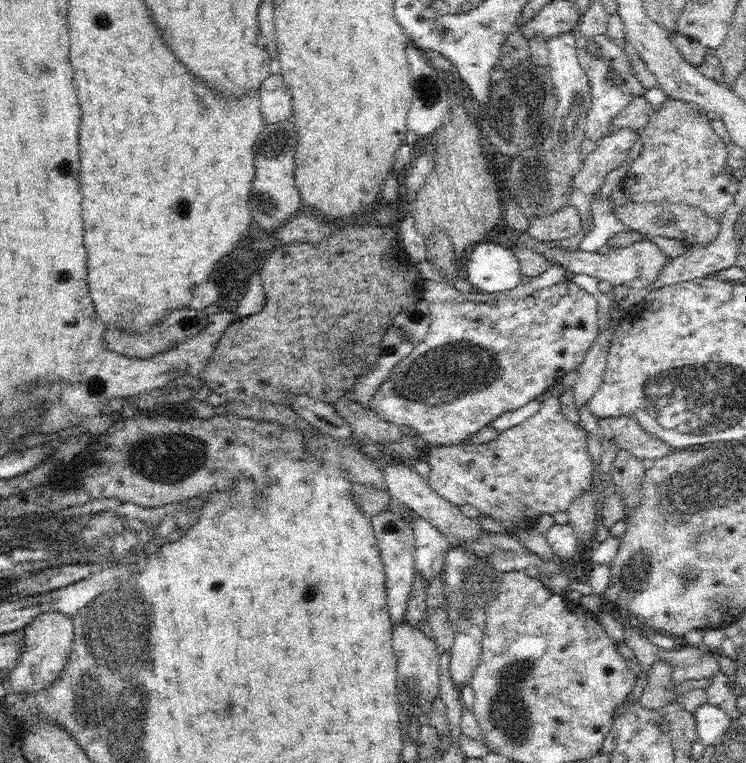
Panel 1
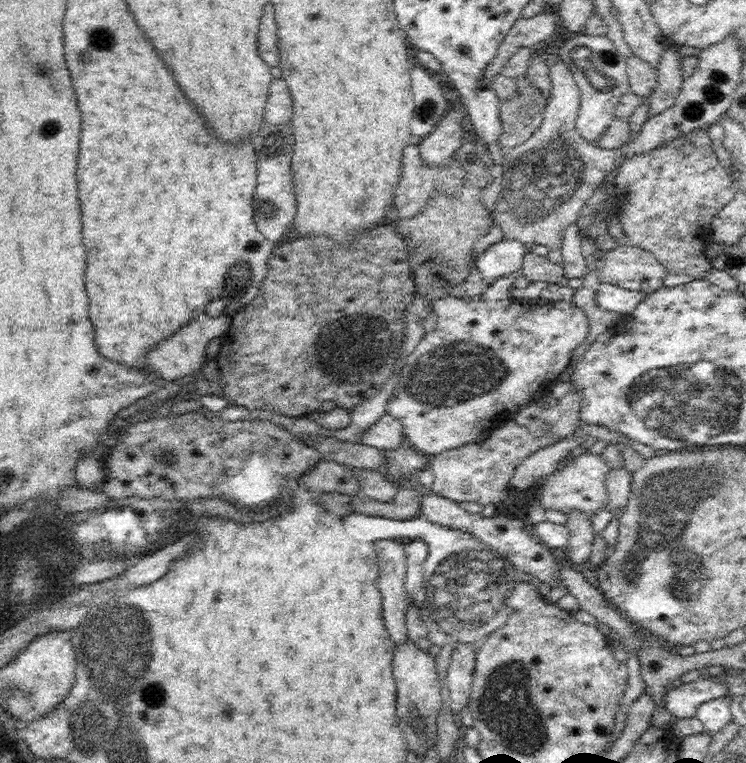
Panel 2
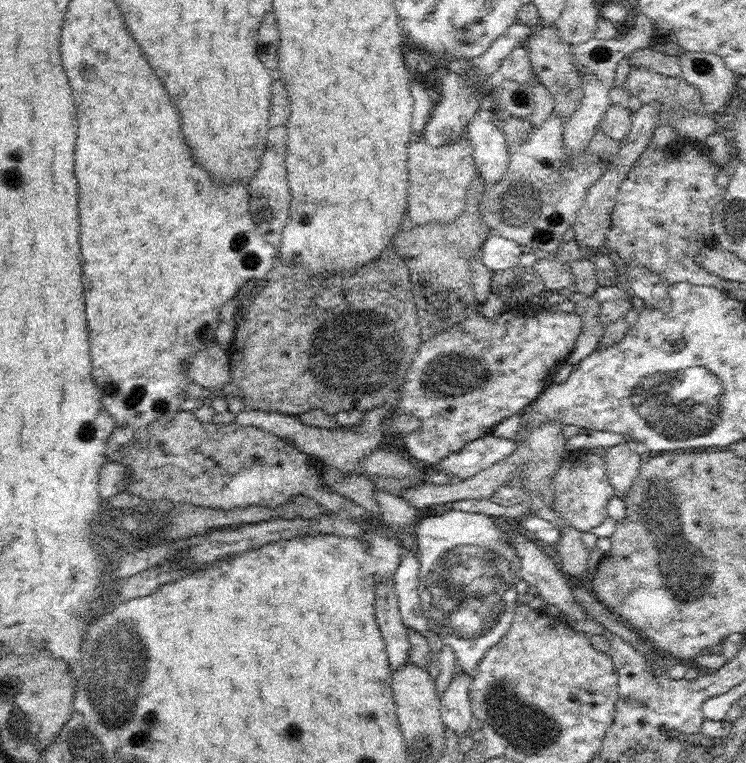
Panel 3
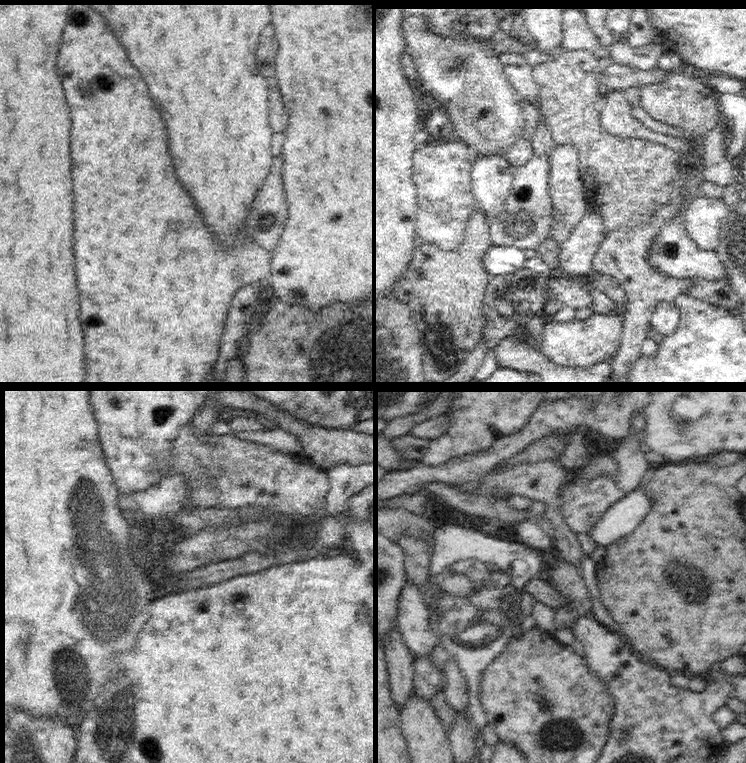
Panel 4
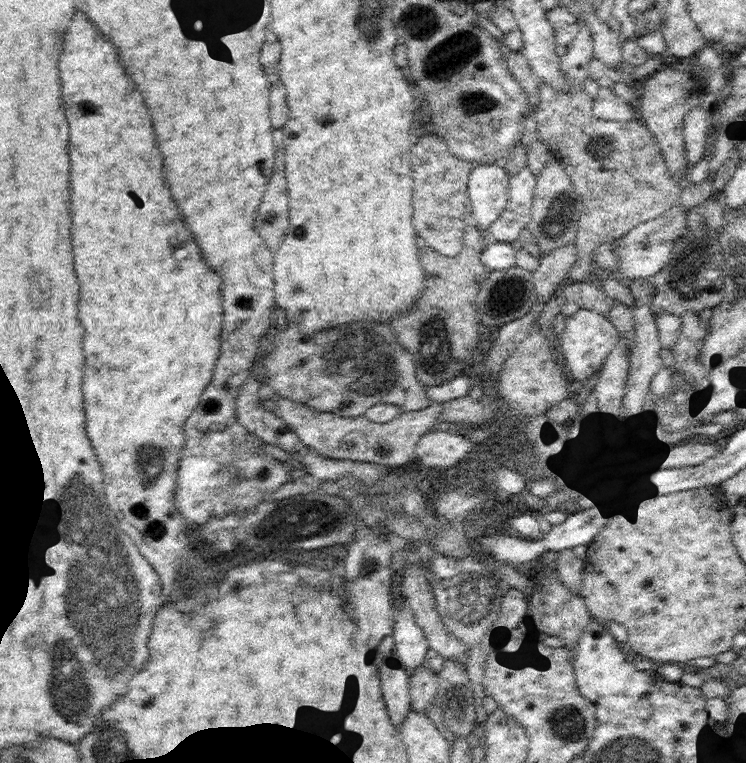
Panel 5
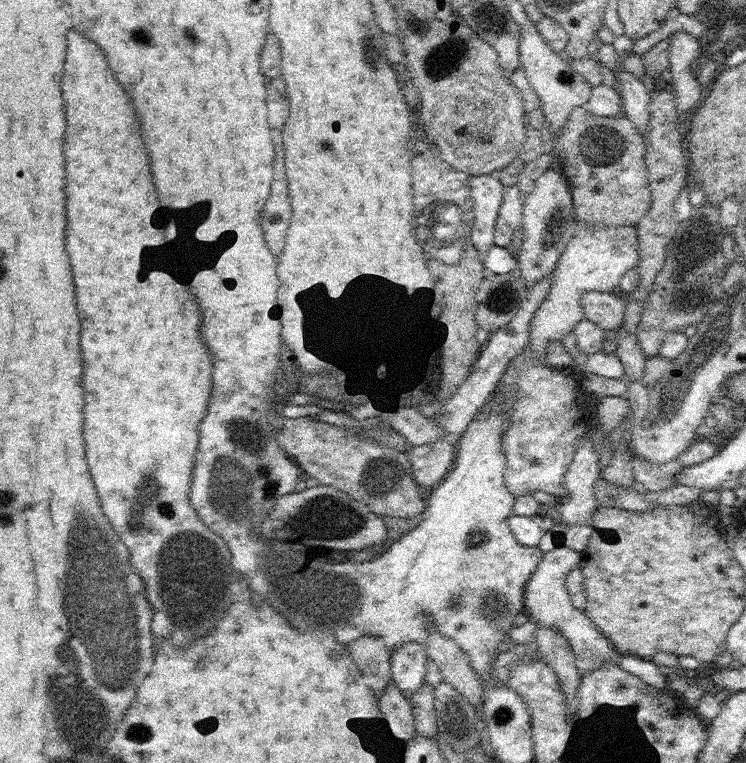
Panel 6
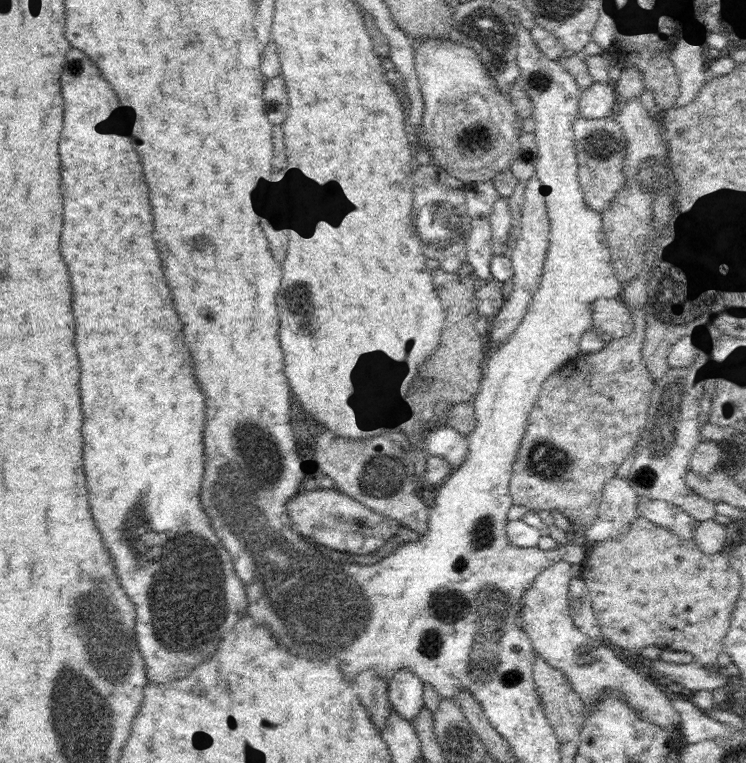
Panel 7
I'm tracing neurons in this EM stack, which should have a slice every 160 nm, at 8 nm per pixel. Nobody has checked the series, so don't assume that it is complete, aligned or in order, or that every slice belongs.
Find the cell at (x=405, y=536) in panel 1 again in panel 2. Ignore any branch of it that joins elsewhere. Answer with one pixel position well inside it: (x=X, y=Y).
(x=391, y=553)

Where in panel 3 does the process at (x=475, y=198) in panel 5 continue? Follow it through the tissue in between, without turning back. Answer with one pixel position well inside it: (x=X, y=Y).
(x=492, y=152)

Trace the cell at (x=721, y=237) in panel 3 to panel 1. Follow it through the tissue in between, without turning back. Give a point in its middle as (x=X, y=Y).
(x=679, y=80)

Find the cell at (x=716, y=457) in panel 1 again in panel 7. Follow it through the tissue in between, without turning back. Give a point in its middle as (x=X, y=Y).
(x=649, y=589)

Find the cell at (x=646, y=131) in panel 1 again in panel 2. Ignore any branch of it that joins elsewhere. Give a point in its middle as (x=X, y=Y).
(x=665, y=199)

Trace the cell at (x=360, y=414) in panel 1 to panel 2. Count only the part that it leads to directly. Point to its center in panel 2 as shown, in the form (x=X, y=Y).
(x=386, y=434)

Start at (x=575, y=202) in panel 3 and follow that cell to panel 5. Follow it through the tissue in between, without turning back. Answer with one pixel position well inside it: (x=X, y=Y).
(x=518, y=213)

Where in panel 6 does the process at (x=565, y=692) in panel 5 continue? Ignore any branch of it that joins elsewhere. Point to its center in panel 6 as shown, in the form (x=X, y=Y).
(x=554, y=732)

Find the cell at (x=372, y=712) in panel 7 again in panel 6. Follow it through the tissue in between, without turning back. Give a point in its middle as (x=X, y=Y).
(x=374, y=661)

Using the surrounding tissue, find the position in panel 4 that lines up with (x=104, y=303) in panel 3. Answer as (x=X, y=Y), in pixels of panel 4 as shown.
(x=103, y=308)

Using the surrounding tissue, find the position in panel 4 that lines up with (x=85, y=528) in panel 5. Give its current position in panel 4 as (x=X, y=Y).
(x=89, y=537)

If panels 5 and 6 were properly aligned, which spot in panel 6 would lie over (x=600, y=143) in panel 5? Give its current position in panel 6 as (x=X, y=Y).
(x=600, y=143)

